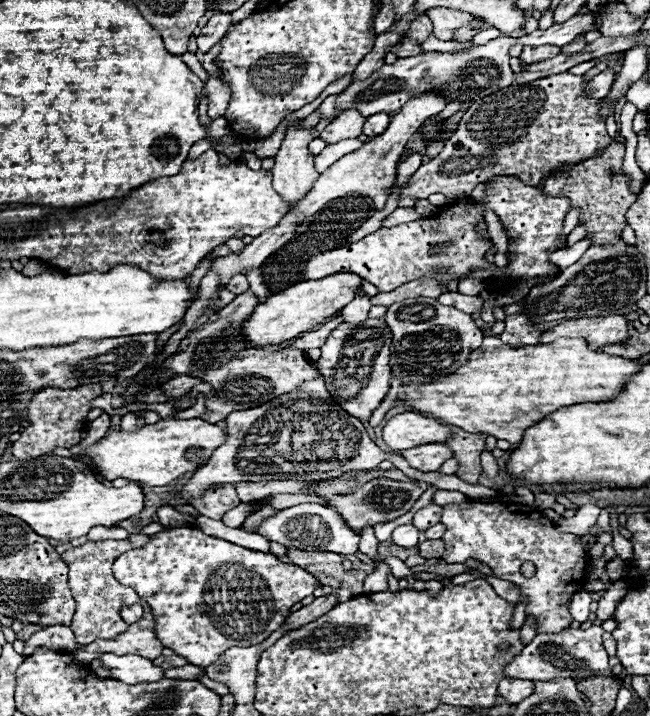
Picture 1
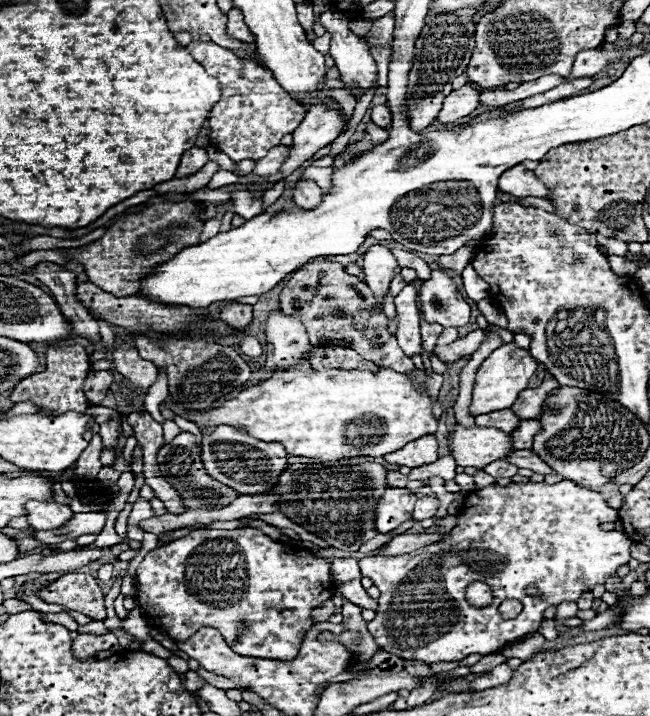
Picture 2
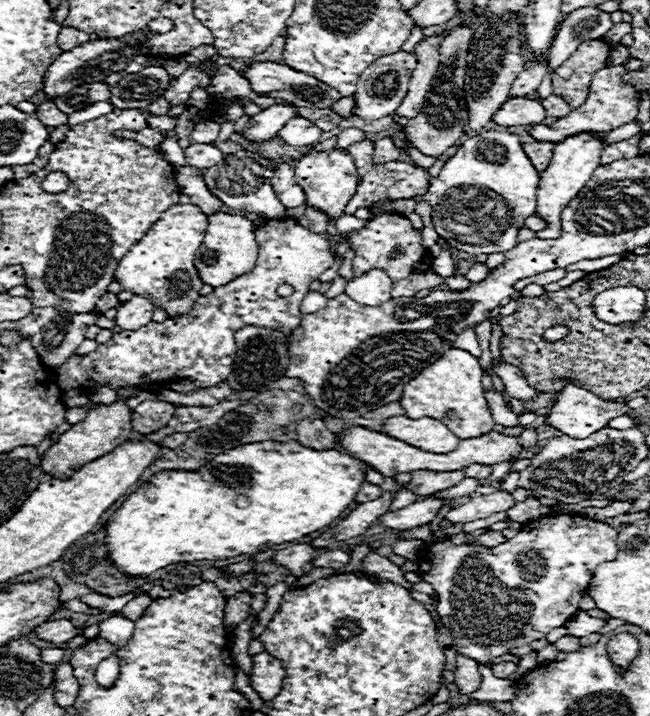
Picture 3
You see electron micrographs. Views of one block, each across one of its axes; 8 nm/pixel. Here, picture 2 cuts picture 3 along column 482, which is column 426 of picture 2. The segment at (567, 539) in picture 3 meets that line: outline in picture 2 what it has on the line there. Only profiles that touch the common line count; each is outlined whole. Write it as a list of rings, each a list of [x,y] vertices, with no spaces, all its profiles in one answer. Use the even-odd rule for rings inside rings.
[[[562,480],[558,484],[492,484],[482,490],[474,490],[462,506],[458,526],[442,542],[402,556],[368,556],[360,560],[362,576],[370,578],[380,590],[376,618],[368,622],[368,630],[384,652],[404,660],[422,660],[432,664],[462,660],[470,654],[494,654],[506,644],[536,632],[548,606],[556,606],[564,600],[578,600],[582,592],[590,592],[596,584],[604,584],[604,580],[614,574],[620,564],[630,560],[632,540],[626,532],[600,528],[600,524],[616,520],[618,510],[610,508],[602,494],[582,488],[570,480]],[[472,582],[488,584],[494,602],[482,608],[468,604],[466,588]],[[528,584],[534,584],[542,596],[528,596],[524,592]],[[508,598],[520,600],[524,610],[516,618],[504,620],[498,606]]]

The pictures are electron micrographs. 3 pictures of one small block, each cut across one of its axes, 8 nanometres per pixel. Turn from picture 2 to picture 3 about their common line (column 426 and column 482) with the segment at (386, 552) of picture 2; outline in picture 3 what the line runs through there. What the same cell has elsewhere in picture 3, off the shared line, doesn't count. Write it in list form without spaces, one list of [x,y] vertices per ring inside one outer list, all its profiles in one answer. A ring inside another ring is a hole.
[[[488,530],[488,532],[484,532],[484,534],[480,534],[480,536],[476,536],[476,544],[482,544],[482,546],[486,546],[486,548],[494,548],[496,544],[502,544],[506,538],[504,538],[504,534],[502,532],[496,532],[496,530]]]

